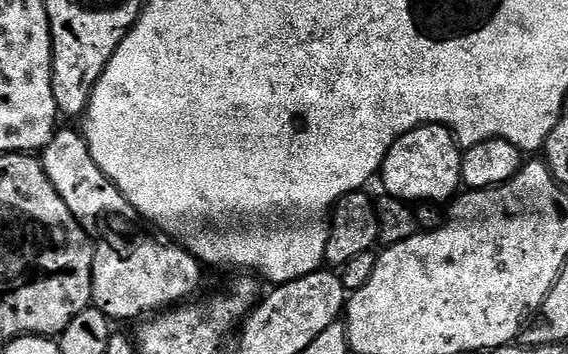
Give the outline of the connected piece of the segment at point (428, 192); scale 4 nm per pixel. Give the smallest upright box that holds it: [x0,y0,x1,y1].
[382,124,463,202]

